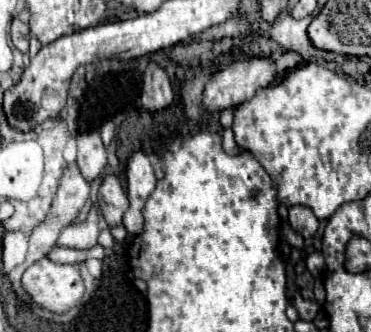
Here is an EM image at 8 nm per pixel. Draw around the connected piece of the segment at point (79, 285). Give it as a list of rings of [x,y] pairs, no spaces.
[[[36,261],[26,269],[22,285],[40,307],[54,313],[72,309],[84,293],[82,277],[74,265],[40,265]]]

